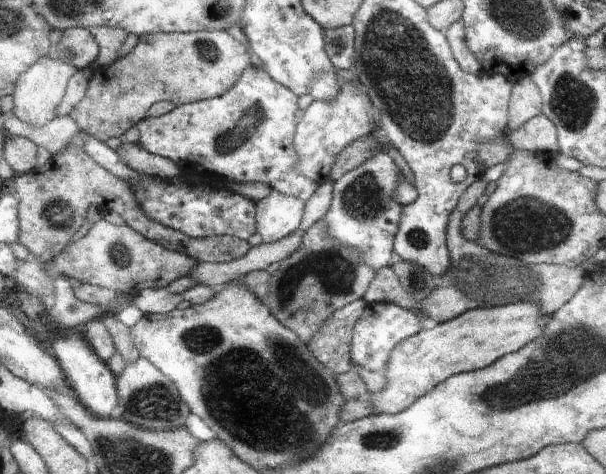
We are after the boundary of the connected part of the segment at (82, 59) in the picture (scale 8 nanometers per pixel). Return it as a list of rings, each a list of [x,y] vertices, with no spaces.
[[[68,28],[63,31],[58,52],[60,60],[82,70],[99,56],[99,45],[88,28]]]

